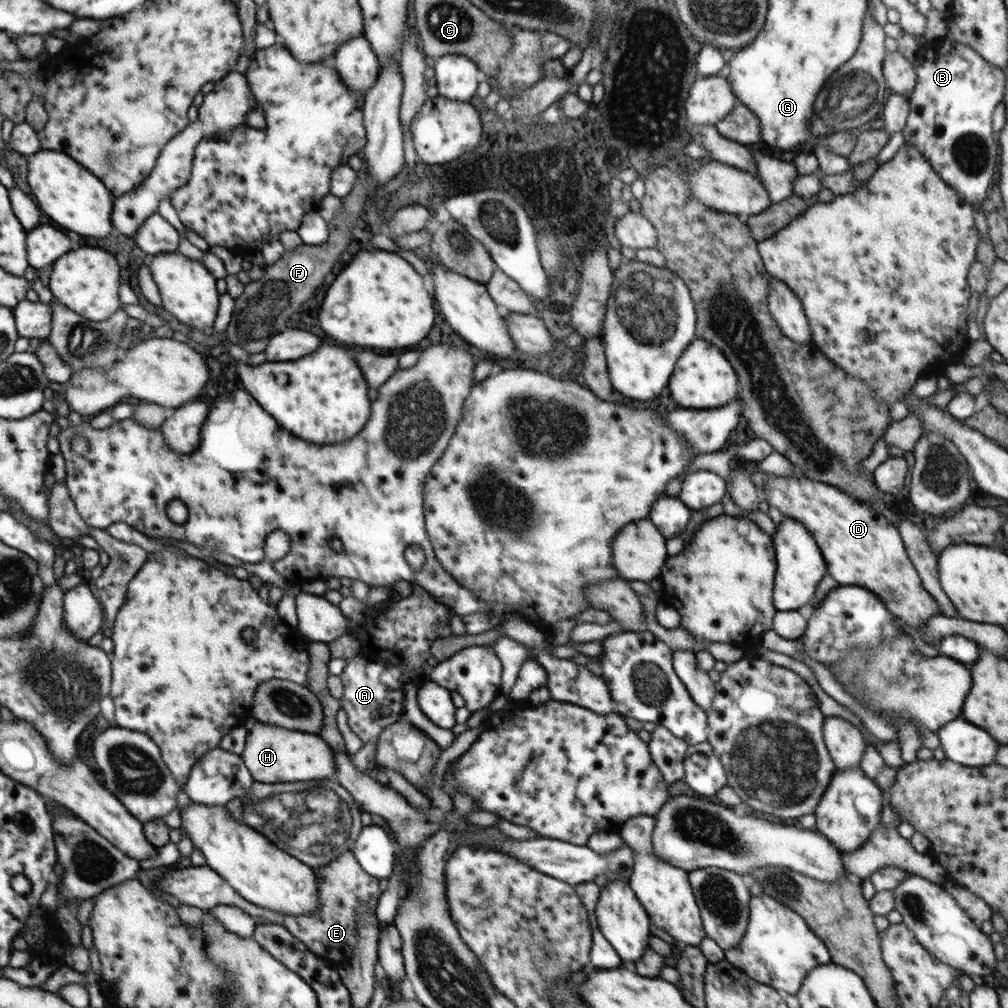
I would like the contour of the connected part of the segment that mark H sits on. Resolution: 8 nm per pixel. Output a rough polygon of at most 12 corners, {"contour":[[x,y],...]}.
{"contour":[[250,714],[241,758],[254,781],[335,779],[319,735]]}

